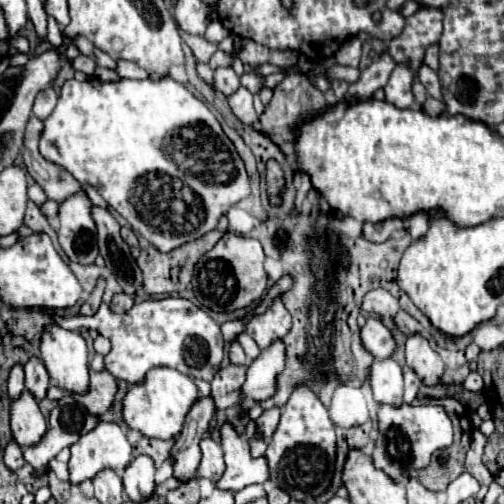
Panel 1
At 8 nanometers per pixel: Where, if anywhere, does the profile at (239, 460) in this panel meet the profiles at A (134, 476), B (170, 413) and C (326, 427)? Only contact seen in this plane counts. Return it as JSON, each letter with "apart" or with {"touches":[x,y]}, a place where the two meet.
{"A":"apart","B":"apart","C":{"touches":[267,468]}}

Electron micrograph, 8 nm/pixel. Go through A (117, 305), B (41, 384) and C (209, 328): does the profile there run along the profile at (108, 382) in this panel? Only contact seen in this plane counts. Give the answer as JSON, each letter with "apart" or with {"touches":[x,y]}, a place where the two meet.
{"A":"apart","B":"apart","C":{"touches":[110,374]}}

